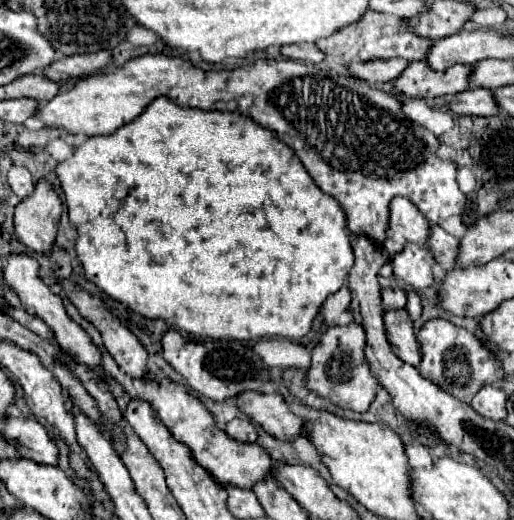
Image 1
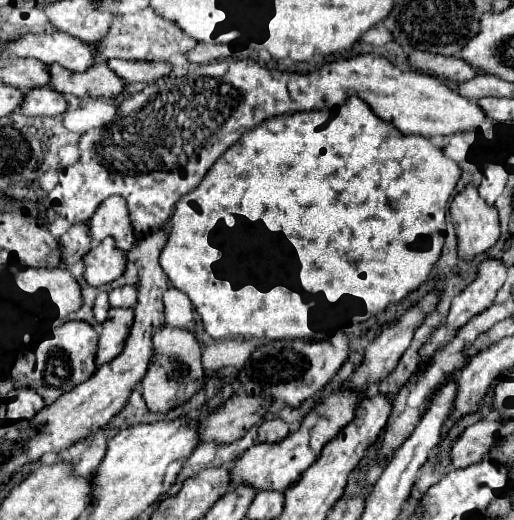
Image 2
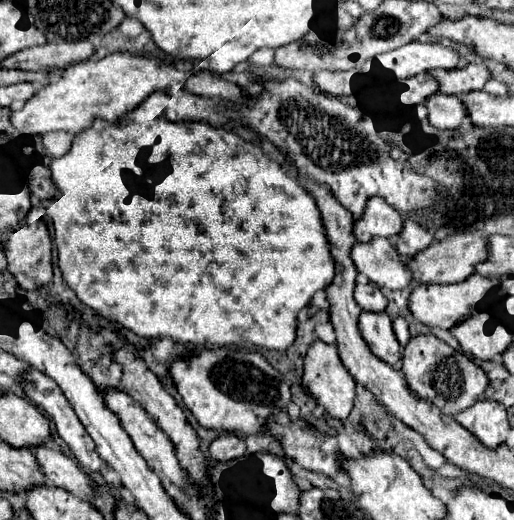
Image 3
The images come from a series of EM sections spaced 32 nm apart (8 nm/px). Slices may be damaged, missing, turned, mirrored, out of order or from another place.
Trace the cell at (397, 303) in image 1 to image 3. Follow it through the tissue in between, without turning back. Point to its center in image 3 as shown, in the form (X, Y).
(371, 299)

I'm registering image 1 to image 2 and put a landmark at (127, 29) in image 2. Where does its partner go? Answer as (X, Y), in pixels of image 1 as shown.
(386, 29)

